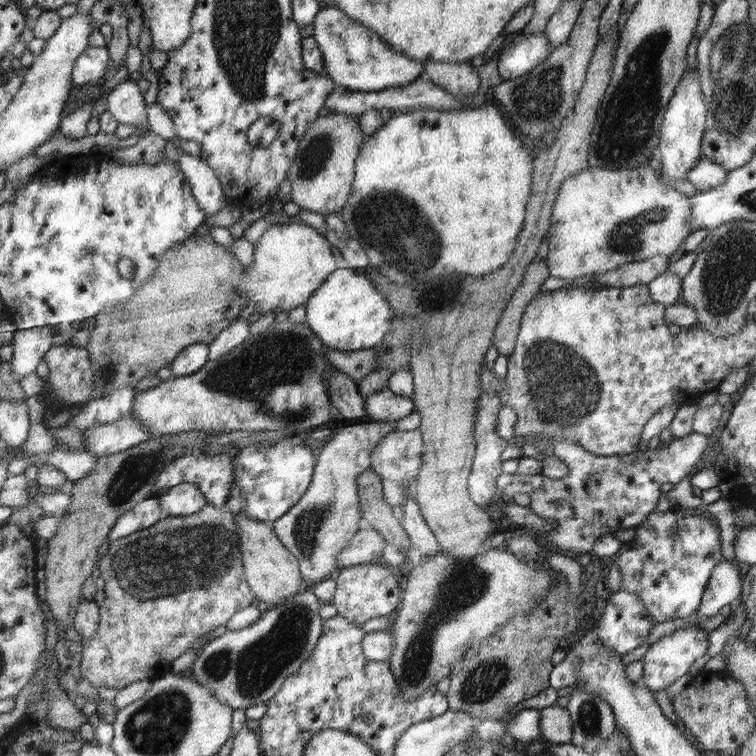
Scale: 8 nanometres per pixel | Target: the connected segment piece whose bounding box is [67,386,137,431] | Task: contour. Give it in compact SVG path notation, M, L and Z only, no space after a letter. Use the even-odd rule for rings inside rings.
M126 386L112 390L106 396L84 403L84 407L78 411L78 414L70 418L67 425L82 431L84 428L108 424L122 416L130 415L136 392L136 388Z

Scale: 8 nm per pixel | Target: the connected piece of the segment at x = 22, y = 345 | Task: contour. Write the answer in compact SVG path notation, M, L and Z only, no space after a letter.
M50 326L18 329L14 333L14 342L11 345L14 353L10 365L12 365L12 371L18 375L18 380L36 372L46 352L54 346L55 336L57 333Z

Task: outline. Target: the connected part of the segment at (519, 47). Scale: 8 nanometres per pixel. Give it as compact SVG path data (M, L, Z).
M536 31L530 35L524 35L522 40L516 39L502 49L502 53L498 56L498 72L504 78L504 81L515 79L516 77L526 75L533 68L542 65L554 50L552 44L548 41L548 35L544 31Z

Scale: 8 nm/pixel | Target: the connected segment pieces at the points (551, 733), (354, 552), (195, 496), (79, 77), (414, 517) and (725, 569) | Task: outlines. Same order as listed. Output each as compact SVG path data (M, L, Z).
M550 706L540 710L540 747L546 743L569 744L572 741L572 718L566 708Z
M364 524L348 547L336 558L338 569L378 561L387 545L384 535L380 535L374 527Z
M182 483L156 493L163 510L170 516L190 516L208 505L204 492L195 484Z
M88 47L79 56L76 60L75 72L72 72L72 79L76 81L79 88L88 82L96 83L98 78L104 76L110 62L108 51L106 47Z
M409 489L409 494L410 496L406 497L406 501L402 503L402 508L404 508L402 518L404 519L400 522L413 547L421 552L423 559L430 559L430 557L434 557L436 553L442 551L442 548L429 524L424 521L422 513L420 513L420 505L416 502L411 489Z
M720 559L712 571L710 582L707 584L706 594L696 612L699 616L714 616L720 609L730 605L734 600L741 598L742 575L736 561Z

